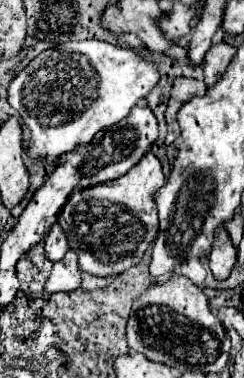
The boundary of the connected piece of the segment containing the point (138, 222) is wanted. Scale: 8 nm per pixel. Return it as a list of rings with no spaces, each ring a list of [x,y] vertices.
[[[148,152],[122,178],[74,192],[58,214],[58,224],[68,236],[70,250],[62,260],[52,264],[52,272],[46,280],[46,290],[70,292],[80,288],[80,270],[94,276],[112,276],[138,264],[158,232],[154,194],[164,184],[166,178],[162,174],[162,166],[158,158]]]

